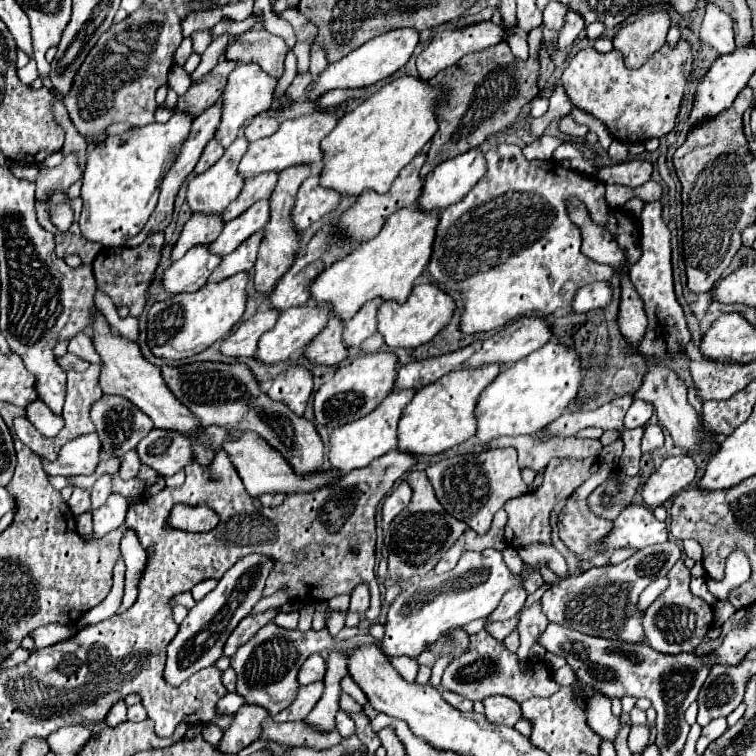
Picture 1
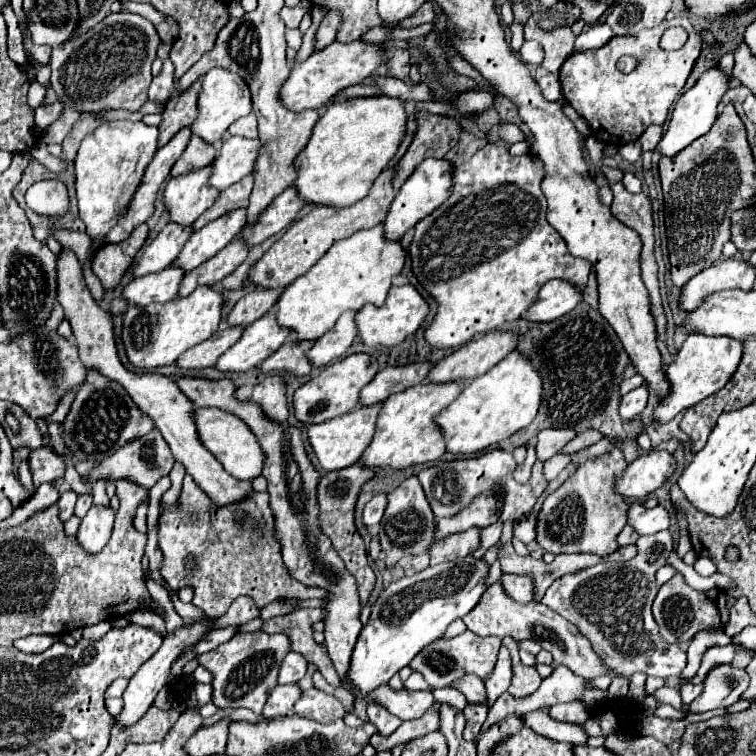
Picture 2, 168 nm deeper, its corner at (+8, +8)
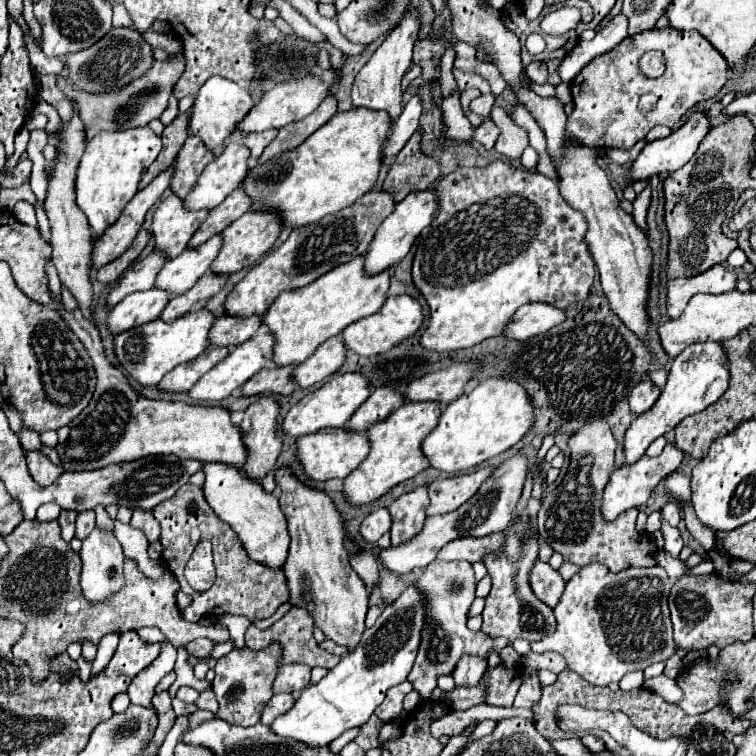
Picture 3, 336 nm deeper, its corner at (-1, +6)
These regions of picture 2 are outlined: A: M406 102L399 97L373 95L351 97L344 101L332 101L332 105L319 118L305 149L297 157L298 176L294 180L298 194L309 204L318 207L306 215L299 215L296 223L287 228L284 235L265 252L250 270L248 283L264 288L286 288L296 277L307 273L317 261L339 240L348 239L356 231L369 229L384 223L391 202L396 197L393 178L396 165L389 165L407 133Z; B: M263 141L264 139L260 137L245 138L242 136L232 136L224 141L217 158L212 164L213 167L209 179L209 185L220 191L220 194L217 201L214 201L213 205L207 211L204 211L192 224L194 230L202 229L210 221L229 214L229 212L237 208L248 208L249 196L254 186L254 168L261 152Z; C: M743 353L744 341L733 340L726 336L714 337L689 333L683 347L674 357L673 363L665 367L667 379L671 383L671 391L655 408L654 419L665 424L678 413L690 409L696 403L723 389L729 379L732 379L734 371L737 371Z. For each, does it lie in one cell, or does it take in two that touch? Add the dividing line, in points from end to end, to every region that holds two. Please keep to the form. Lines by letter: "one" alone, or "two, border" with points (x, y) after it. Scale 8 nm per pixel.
A: two, border (388, 164), (373, 181), (363, 198), (338, 209), (335, 206), (318, 206)
B: two, border (253, 172), (243, 176), (220, 191)
C: one

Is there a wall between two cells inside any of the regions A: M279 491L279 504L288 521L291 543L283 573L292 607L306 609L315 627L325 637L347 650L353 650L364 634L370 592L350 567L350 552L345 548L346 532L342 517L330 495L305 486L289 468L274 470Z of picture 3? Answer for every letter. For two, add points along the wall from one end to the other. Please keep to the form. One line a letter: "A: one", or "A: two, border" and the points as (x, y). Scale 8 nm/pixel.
A: one

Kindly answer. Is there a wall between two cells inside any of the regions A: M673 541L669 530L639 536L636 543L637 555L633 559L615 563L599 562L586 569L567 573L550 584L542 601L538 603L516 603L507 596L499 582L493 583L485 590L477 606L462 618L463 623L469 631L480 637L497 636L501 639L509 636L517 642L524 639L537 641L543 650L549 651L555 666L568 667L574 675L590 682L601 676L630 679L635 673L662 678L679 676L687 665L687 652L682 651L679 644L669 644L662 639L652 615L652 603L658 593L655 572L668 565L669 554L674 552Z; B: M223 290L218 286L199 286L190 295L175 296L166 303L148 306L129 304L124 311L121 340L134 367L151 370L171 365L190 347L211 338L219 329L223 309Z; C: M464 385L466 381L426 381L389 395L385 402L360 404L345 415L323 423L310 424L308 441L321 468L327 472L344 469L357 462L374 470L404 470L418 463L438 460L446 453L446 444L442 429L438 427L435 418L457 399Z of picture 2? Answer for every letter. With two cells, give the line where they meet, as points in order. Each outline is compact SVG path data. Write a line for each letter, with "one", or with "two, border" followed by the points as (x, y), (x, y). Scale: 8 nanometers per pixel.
A: two, border (539, 602), (542, 602), (575, 625), (592, 644), (592, 648), (618, 675)
B: one
C: two, border (383, 402), (376, 417), (372, 439), (360, 455), (360, 461)

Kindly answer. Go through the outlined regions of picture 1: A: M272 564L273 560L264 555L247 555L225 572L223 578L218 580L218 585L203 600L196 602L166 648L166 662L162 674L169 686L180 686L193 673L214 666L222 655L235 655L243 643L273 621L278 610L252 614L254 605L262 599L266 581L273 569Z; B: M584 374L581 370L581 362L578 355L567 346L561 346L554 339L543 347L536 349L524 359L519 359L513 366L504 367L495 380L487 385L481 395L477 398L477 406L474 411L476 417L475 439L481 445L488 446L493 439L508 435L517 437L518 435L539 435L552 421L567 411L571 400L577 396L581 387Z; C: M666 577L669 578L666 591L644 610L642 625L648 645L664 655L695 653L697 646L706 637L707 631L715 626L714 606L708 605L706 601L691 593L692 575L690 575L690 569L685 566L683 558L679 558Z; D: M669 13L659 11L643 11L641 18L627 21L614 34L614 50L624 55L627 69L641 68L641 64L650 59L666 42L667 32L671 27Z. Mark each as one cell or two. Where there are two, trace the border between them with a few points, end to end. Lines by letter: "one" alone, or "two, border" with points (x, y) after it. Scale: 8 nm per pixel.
A: two, border (251, 614), (247, 614), (225, 639), (222, 649), (223, 654)
B: one
C: one
D: one

